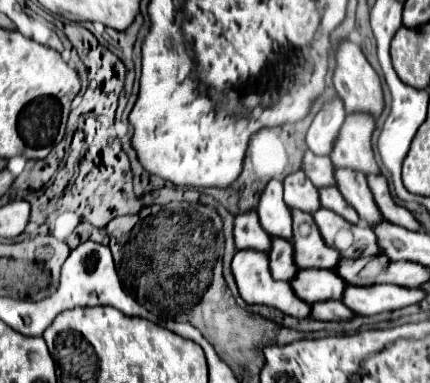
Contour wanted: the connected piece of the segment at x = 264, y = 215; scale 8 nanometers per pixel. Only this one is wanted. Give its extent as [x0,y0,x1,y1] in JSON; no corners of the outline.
[258,180,292,240]

